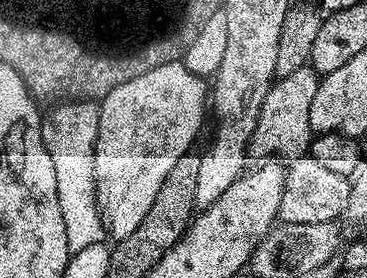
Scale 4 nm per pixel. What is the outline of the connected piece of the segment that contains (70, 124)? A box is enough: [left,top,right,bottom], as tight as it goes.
[42,100,105,254]

